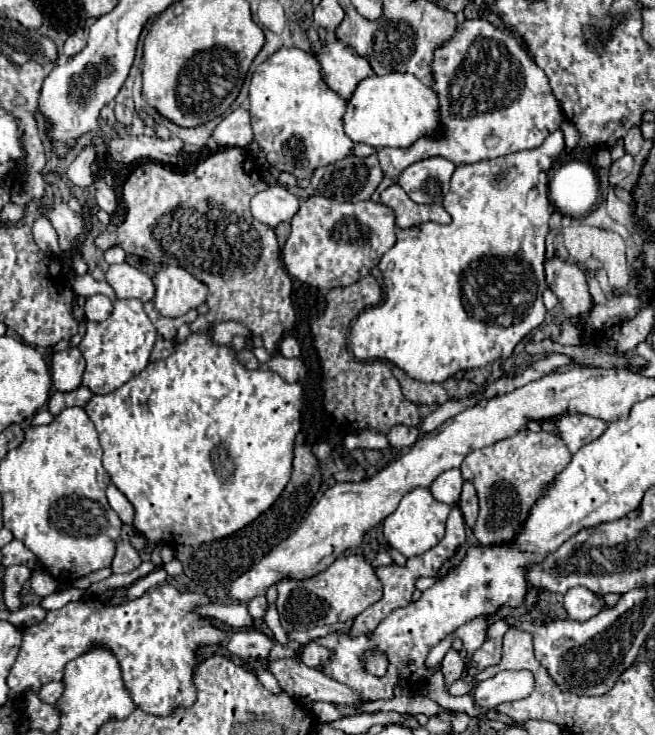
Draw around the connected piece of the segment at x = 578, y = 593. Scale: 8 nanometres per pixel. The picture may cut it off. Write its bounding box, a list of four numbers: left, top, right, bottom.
[565,587,603,621]

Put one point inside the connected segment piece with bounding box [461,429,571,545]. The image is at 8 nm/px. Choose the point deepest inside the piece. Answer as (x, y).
(510, 475)

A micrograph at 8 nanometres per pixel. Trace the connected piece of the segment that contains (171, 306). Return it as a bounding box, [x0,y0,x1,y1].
[155,267,207,317]

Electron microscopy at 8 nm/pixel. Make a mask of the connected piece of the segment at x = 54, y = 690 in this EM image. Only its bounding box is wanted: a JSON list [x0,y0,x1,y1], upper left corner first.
[37,681,63,705]

